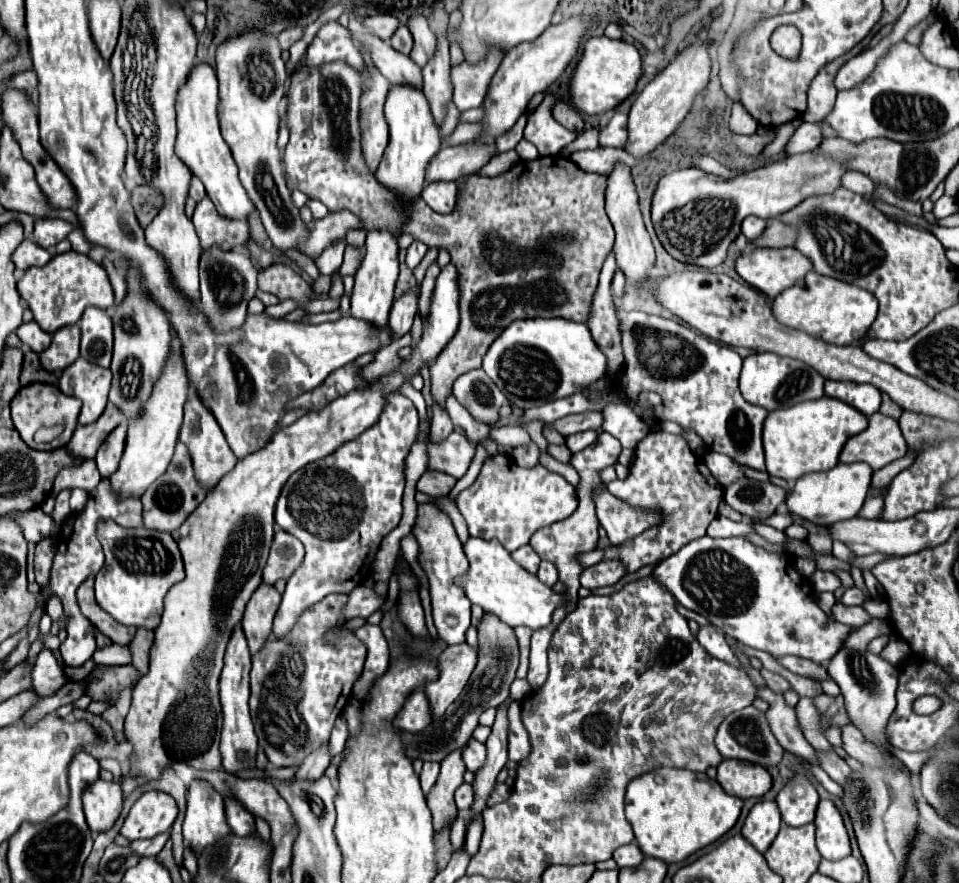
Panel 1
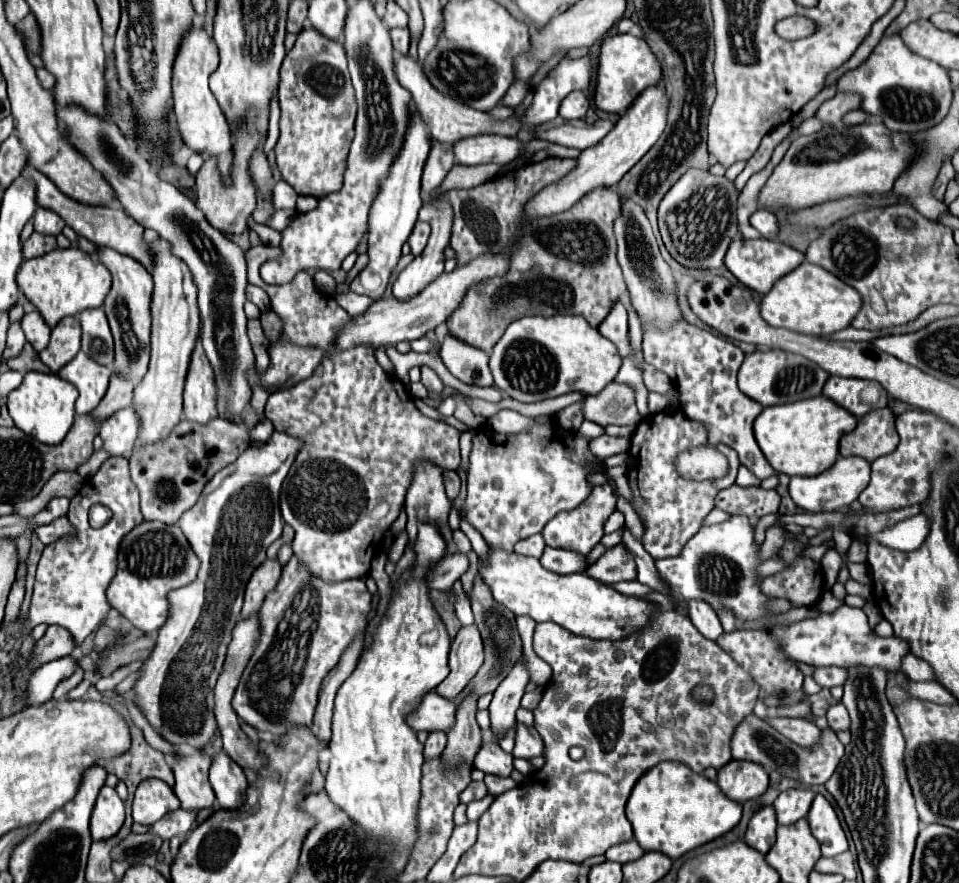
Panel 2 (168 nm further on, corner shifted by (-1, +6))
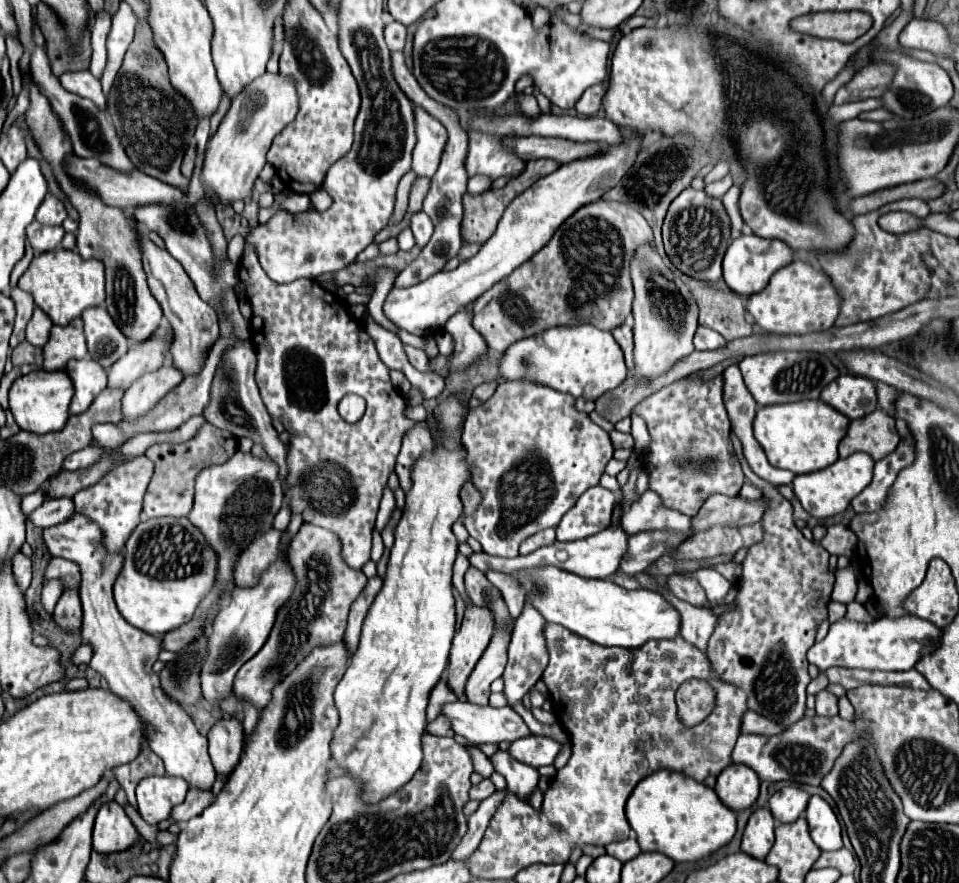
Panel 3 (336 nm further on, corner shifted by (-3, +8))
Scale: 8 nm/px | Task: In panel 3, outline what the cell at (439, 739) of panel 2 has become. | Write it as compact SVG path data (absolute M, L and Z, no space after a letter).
M443 716L429 722L427 732L433 736L453 736L453 730L451 730L451 726L447 726L447 718L443 718Z

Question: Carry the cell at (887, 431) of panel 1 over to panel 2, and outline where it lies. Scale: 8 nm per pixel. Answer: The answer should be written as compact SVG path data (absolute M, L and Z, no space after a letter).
M889 408L873 410L865 414L857 428L845 434L839 442L841 456L861 456L873 462L879 456L891 454L899 444L899 434L895 430L895 414Z

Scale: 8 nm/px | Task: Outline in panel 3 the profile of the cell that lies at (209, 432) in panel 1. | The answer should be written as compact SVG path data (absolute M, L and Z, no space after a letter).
M137 228L137 240L141 246L143 268L145 268L145 274L149 280L151 294L155 296L159 306L163 308L163 316L167 318L167 322L171 324L173 334L175 334L171 350L169 350L173 366L179 368L183 372L183 376L195 376L203 370L203 366L207 362L207 354L219 338L215 310L211 310L211 306L207 306L199 298L197 290L195 290L191 278L187 278L187 272L183 270L183 266L167 250L155 246L143 228Z

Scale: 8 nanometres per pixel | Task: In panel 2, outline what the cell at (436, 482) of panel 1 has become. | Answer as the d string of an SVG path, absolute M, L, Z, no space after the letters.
M445 470L443 476L445 476L447 496L449 496L449 500L455 500L459 496L459 490L461 490L461 480L459 480L457 472L453 472L453 470Z

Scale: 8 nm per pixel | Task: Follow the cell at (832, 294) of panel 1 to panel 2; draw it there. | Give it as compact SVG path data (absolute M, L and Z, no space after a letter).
M803 262L793 272L777 280L777 284L761 300L761 318L775 328L787 328L809 336L827 336L851 324L853 316L861 310L861 296L855 288L837 280L821 266Z

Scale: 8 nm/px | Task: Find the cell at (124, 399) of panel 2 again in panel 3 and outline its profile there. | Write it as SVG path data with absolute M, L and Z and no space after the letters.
M163 320L159 330L155 330L155 338L145 342L143 346L131 346L123 358L119 358L109 368L109 388L111 390L127 390L135 380L139 380L147 372L155 372L167 360L169 344L163 342L163 334L167 334L169 324Z

